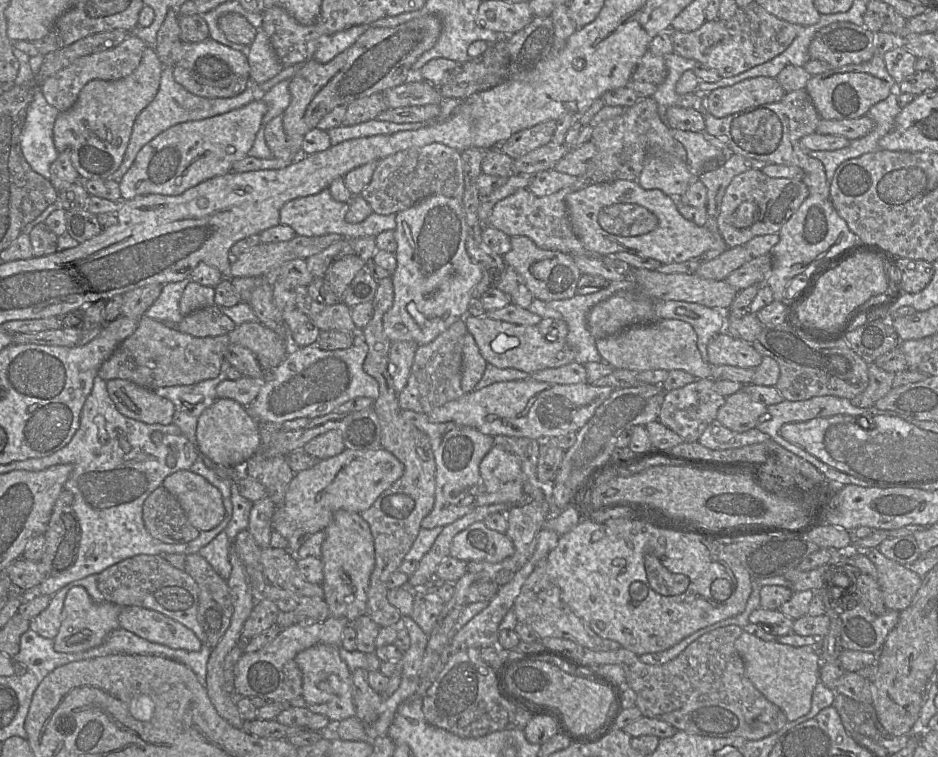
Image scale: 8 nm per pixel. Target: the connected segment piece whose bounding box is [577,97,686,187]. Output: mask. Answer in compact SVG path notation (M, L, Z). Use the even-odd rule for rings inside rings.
M652 97L638 99L634 105L625 108L622 115L594 126L590 141L596 146L597 154L586 172L577 177L579 187L616 180L637 181L643 169L645 155L651 146L660 146L686 162L684 146L671 135L666 121L659 118L658 106Z

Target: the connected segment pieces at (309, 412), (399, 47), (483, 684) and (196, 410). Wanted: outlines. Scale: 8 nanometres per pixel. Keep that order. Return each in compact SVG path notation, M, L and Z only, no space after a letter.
M355 339L350 348L336 351L321 350L316 344L302 348L290 346L290 351L280 365L271 372L265 372L266 382L247 409L257 421L281 426L285 421L297 418L311 420L333 413L337 407L352 399L366 397L377 400L379 384L364 371L363 367L368 351L369 348L364 339Z
M436 14L424 15L393 27L370 27L351 47L328 63L319 63L312 58L301 64L295 75L288 80L291 101L282 114L284 132L294 159L246 156L234 162L231 171L277 170L290 165L302 155L305 134L316 128L325 115L338 106L373 94L383 94L393 88L393 77L403 70L410 70L415 61L435 45L442 28L442 20Z
M470 647L449 658L422 698L422 711L425 720L434 727L444 729L462 738L478 738L501 730L524 730L533 715L500 696L496 688L494 669L482 659L480 649Z
M224 359L216 378L191 385L166 386L153 390L157 395L169 399L174 404L172 423L178 426L182 435L194 445L198 419L217 399L216 387L227 379L226 373L231 367L231 364Z

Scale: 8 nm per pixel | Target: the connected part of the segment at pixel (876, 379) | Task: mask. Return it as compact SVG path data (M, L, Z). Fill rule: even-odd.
M875 363L868 364L868 386L859 395L851 399L851 403L860 408L874 406L893 388L895 373L880 369Z

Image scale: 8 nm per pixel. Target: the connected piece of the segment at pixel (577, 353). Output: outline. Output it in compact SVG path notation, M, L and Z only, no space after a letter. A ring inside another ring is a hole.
M627 277L623 281L610 282L607 288L604 288L596 293L579 295L576 294L572 298L565 300L551 300L548 302L534 298L530 304L528 310L542 319L553 318L553 319L564 319L568 325L568 335L566 337L567 344L574 352L574 361L585 365L590 362L601 363L604 362L600 356L597 347L596 339L590 333L587 327L587 315L590 310L598 303L621 293L635 293L638 291L638 287L632 278Z

